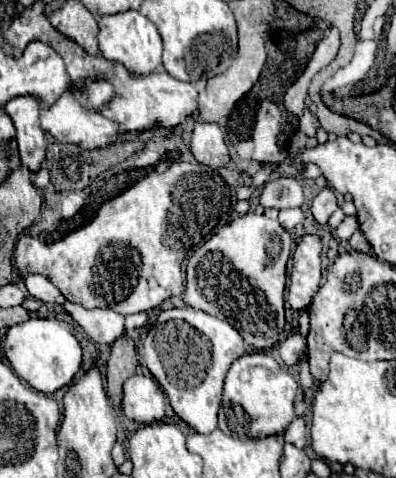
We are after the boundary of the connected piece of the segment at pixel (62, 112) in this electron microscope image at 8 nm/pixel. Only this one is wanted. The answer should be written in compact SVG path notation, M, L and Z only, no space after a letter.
M63 93L53 105L45 105L39 101L39 117L41 117L41 127L49 131L57 141L61 143L77 143L85 149L95 149L95 147L105 147L111 141L117 141L121 135L117 133L117 123L101 117L99 113L87 109L81 105L71 93Z

